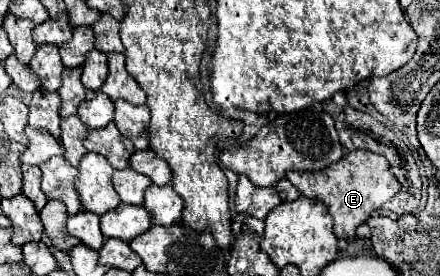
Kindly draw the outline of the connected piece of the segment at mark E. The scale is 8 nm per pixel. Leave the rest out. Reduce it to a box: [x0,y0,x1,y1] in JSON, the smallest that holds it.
[287,150,401,238]

